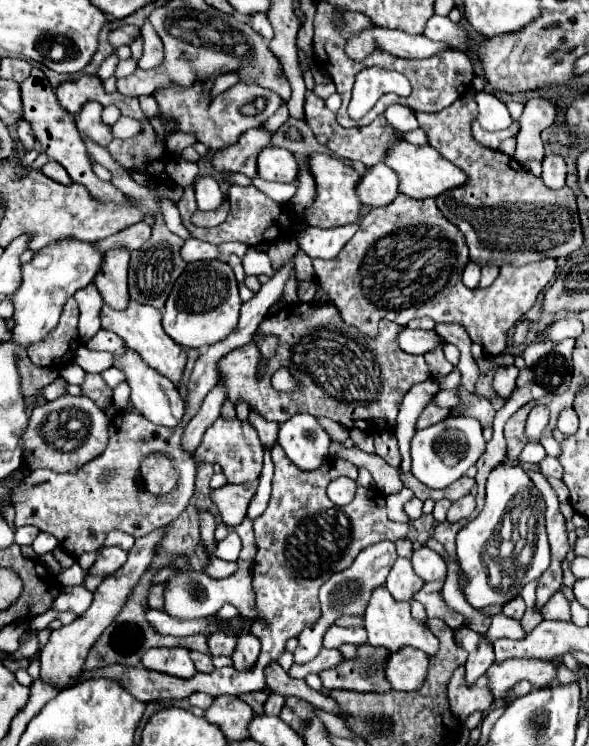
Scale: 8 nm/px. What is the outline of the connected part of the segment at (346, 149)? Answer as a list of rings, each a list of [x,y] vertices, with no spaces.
[[[307,94],[305,98],[305,122],[309,124],[309,128],[313,130],[315,138],[329,146],[331,152],[339,158],[347,158],[347,160],[359,160],[361,164],[365,166],[371,166],[371,164],[379,164],[387,146],[395,140],[395,132],[391,128],[391,124],[385,120],[383,114],[379,114],[371,124],[367,126],[361,126],[361,128],[343,128],[337,124],[335,120],[335,114],[325,106],[325,102],[321,98],[317,98],[315,94]]]

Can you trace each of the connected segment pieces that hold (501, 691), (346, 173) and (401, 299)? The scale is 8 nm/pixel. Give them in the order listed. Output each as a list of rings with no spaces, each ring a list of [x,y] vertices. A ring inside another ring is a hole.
[[[555,656],[553,660],[521,660],[511,658],[503,662],[493,662],[487,670],[489,688],[493,698],[503,698],[507,690],[513,688],[519,680],[529,680],[535,688],[551,686],[555,682],[555,672],[563,666],[563,658]]]
[[[311,154],[309,160],[311,160],[311,172],[315,172],[317,196],[311,208],[303,212],[303,218],[307,220],[307,224],[317,226],[317,228],[333,228],[333,226],[355,222],[361,210],[361,202],[355,196],[355,184],[359,182],[359,174],[349,164],[329,154]]]
[[[399,194],[389,206],[375,208],[365,216],[365,224],[359,226],[355,236],[343,246],[343,250],[333,260],[313,260],[315,266],[315,282],[327,292],[327,296],[337,304],[341,318],[345,324],[355,326],[365,336],[377,336],[379,320],[387,318],[393,322],[409,322],[413,318],[429,316],[435,322],[459,322],[467,328],[473,342],[481,344],[485,354],[497,356],[503,354],[507,346],[507,332],[523,318],[523,314],[533,306],[537,294],[547,286],[553,278],[557,262],[553,258],[545,258],[541,262],[525,264],[525,266],[501,266],[497,280],[489,288],[467,288],[461,282],[461,274],[465,264],[469,262],[469,252],[463,234],[455,224],[451,224],[435,206],[433,198],[427,200],[411,200],[411,196]]]

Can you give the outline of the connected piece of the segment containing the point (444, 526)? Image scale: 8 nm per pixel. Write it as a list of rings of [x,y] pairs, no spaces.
[[[466,519],[462,522],[451,524],[451,522],[441,522],[439,526],[435,526],[433,538],[439,540],[445,546],[445,552],[451,560],[455,560],[455,564],[459,566],[459,560],[455,556],[456,552],[456,535],[458,531],[466,524]]]

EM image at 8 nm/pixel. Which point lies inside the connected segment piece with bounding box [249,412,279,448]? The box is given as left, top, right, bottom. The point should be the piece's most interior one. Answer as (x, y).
(267, 432)

